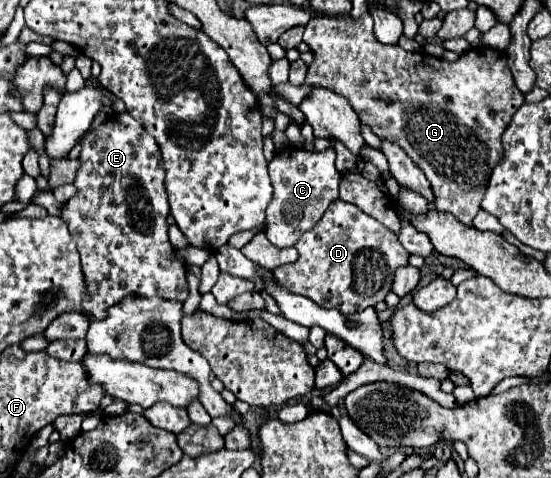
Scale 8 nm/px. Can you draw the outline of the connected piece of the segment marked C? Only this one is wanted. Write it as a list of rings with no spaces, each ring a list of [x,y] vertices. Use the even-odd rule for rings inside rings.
[[[290,146],[272,158],[268,172],[274,186],[274,198],[266,208],[266,238],[274,246],[294,246],[304,232],[316,226],[326,208],[338,200],[336,190],[342,176],[338,174],[334,160],[336,154],[332,148],[324,152],[306,152],[296,146]]]

